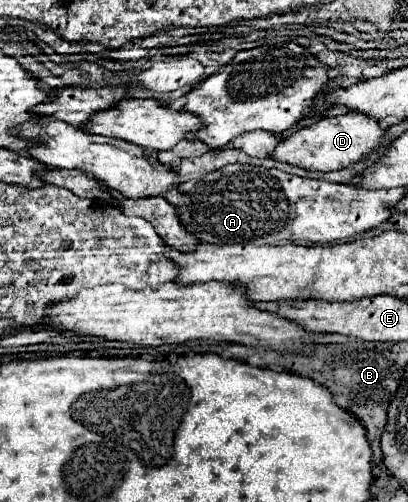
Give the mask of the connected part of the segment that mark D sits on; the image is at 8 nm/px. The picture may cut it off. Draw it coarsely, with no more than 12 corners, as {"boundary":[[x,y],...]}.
{"boundary":[[361,112],[323,118],[271,158],[339,170],[367,158],[387,130]]}

